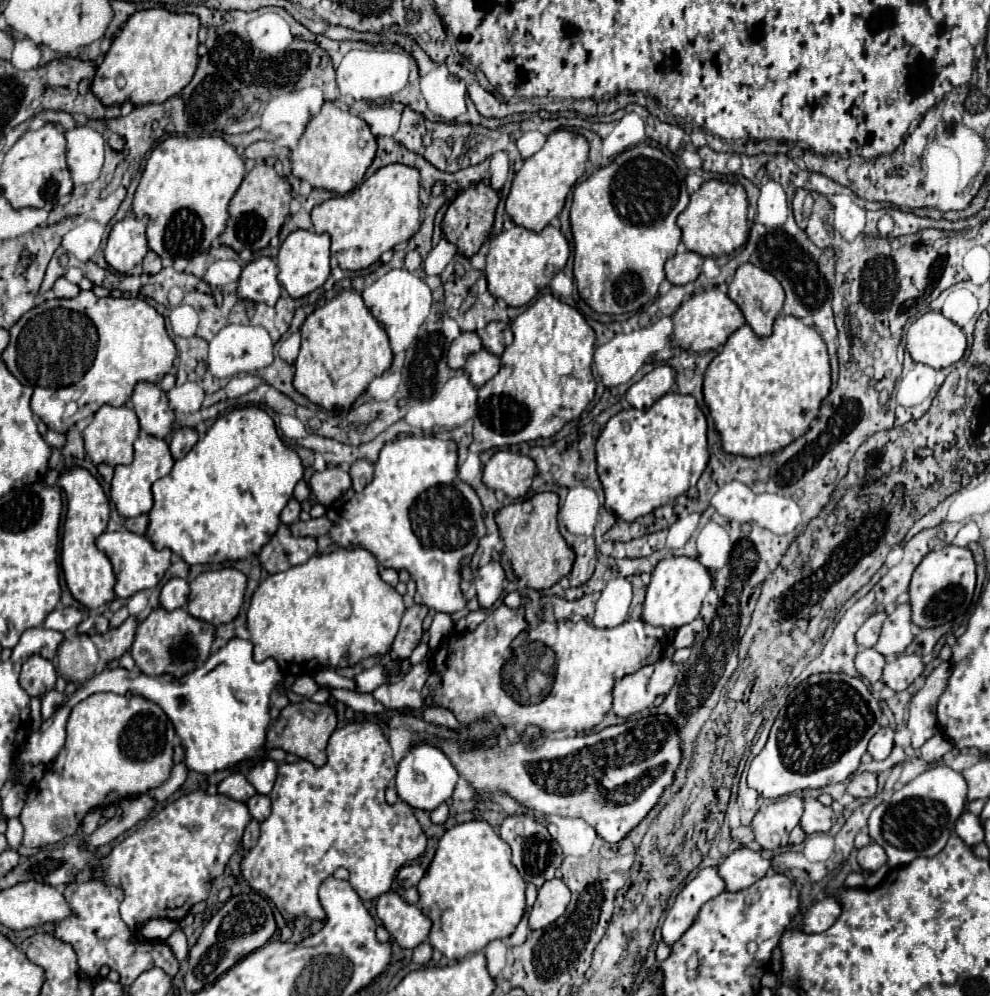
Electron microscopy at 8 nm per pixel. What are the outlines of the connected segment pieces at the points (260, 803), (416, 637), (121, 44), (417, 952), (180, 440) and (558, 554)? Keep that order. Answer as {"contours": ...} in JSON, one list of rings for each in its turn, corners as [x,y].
{"contours":[[[[254,794],[248,802],[246,802],[250,814],[254,820],[262,822],[266,820],[266,816],[270,816],[270,798],[268,796],[262,796],[262,794]]],[[[412,604],[406,608],[402,624],[400,624],[400,632],[396,634],[392,644],[390,658],[408,658],[412,654],[412,650],[422,640],[422,622],[426,614],[428,614],[428,608],[420,604]]],[[[150,8],[140,10],[128,18],[124,28],[114,38],[108,54],[104,56],[104,62],[98,66],[92,92],[104,102],[104,104],[122,104],[130,100],[132,104],[158,104],[168,100],[170,96],[178,94],[194,76],[198,66],[198,30],[200,20],[196,14],[178,14],[168,12],[166,8]]],[[[422,942],[420,946],[414,948],[412,960],[414,960],[416,964],[426,964],[430,958],[432,958],[432,946],[430,946],[428,942]]],[[[180,428],[176,430],[172,442],[170,442],[170,452],[172,458],[178,460],[182,456],[186,456],[186,452],[190,452],[190,448],[198,442],[198,432],[194,428]]],[[[540,492],[524,502],[504,506],[496,512],[496,524],[504,542],[504,556],[510,560],[514,574],[534,590],[554,586],[562,576],[568,576],[574,564],[574,550],[566,544],[558,530],[558,494]]]]}

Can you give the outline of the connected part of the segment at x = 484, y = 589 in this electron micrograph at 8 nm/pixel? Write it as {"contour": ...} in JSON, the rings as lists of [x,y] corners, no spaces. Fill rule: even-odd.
{"contour":[[[488,562],[476,572],[474,586],[478,590],[478,602],[482,608],[490,608],[502,594],[504,570],[498,562]]]}

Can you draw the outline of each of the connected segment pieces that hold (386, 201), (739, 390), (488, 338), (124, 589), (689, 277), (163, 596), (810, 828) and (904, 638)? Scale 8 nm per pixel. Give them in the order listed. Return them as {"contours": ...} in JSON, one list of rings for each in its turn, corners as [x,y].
{"contours":[[[[388,164],[388,166],[380,168],[378,172],[374,172],[368,180],[364,180],[362,186],[358,186],[356,190],[318,204],[312,210],[312,224],[318,234],[322,234],[322,232],[330,234],[330,238],[332,238],[330,250],[342,270],[362,270],[362,268],[368,268],[370,264],[374,264],[382,252],[392,250],[398,242],[406,242],[408,238],[412,238],[418,232],[418,228],[420,228],[418,192],[420,192],[420,176],[418,176],[416,168],[410,168],[406,164]]],[[[778,316],[774,332],[766,338],[758,338],[748,324],[738,328],[728,338],[704,374],[704,402],[708,404],[710,416],[720,432],[724,452],[754,458],[778,452],[800,438],[818,416],[820,402],[828,396],[830,382],[828,348],[820,332],[794,316]]],[[[488,322],[480,338],[488,352],[500,356],[504,352],[504,348],[512,344],[512,330],[504,322]]],[[[110,515],[110,520],[116,522],[122,528],[117,531],[109,531],[106,528],[106,532],[102,532],[102,534],[96,538],[96,546],[98,546],[98,548],[100,548],[100,550],[102,550],[102,552],[110,558],[110,562],[112,562],[114,576],[116,576],[116,586],[114,586],[116,596],[118,596],[118,598],[130,598],[130,596],[134,596],[134,594],[136,594],[136,592],[140,592],[140,590],[156,588],[156,586],[160,584],[160,580],[164,578],[164,574],[166,574],[168,566],[170,566],[170,556],[172,556],[172,552],[170,552],[168,548],[156,550],[156,548],[150,544],[150,540],[148,540],[146,536],[138,536],[138,534],[134,534],[134,532],[127,530],[123,524],[123,518],[120,517],[113,520]]],[[[682,252],[666,262],[666,278],[672,284],[688,284],[698,278],[702,270],[702,256],[696,252]]],[[[170,578],[160,592],[160,606],[166,610],[176,610],[188,602],[188,582],[184,578]]],[[[808,800],[806,802],[804,814],[800,820],[800,826],[806,834],[828,832],[834,822],[836,822],[836,814],[830,806],[824,806],[820,800]]],[[[898,604],[892,616],[886,618],[880,638],[876,642],[876,650],[884,656],[902,654],[912,642],[912,620],[910,620],[910,604]]]]}

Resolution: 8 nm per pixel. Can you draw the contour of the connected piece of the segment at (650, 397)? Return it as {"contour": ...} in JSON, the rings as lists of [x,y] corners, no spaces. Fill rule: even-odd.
{"contour":[[[668,364],[656,366],[650,374],[646,374],[640,382],[632,384],[626,392],[626,400],[634,408],[650,408],[658,398],[674,390],[676,384],[676,370]]]}

